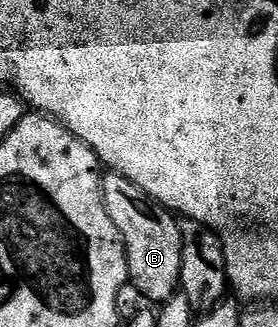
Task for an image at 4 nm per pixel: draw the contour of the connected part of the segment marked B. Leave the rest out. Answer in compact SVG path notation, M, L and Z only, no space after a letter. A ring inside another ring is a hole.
M107 171L102 179L102 202L118 238L126 250L132 288L150 300L170 300L180 288L182 278L179 237L153 212L151 201L128 178L119 172Z

